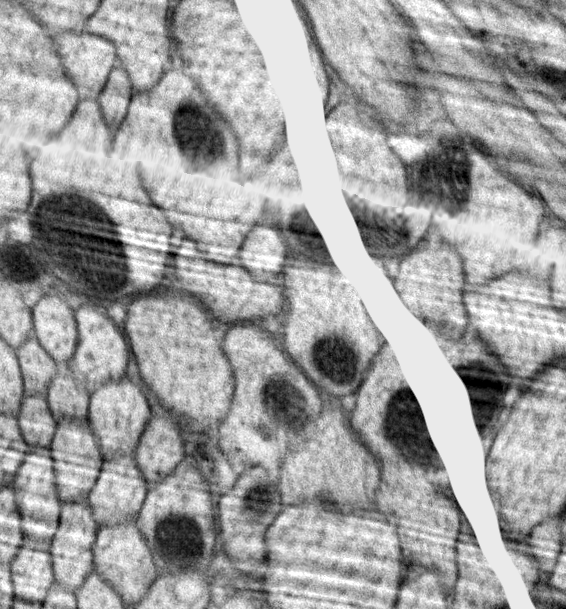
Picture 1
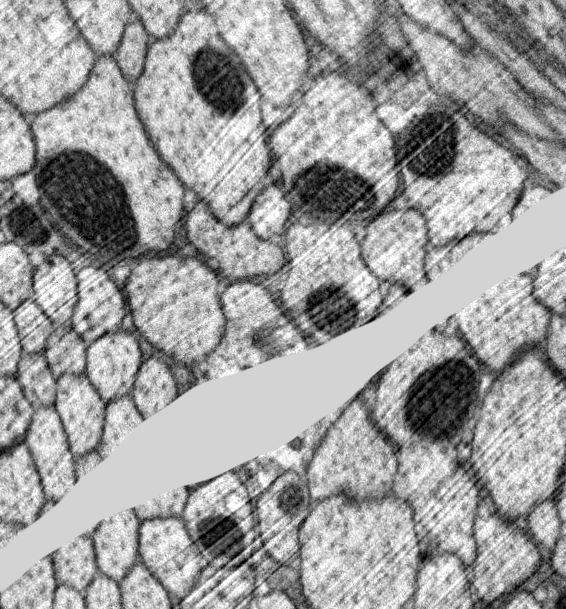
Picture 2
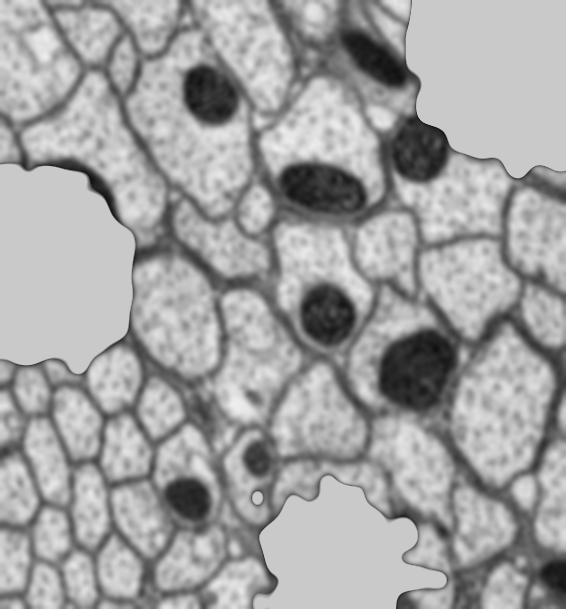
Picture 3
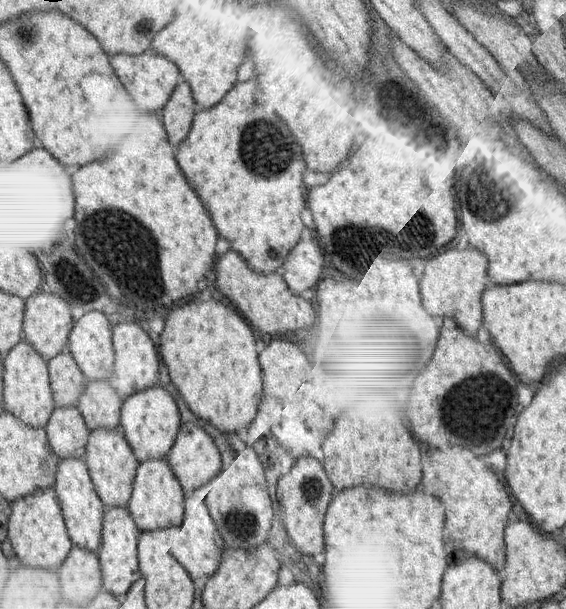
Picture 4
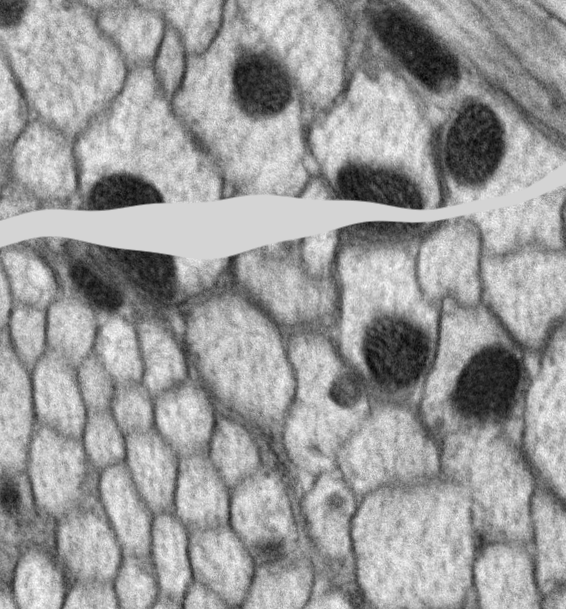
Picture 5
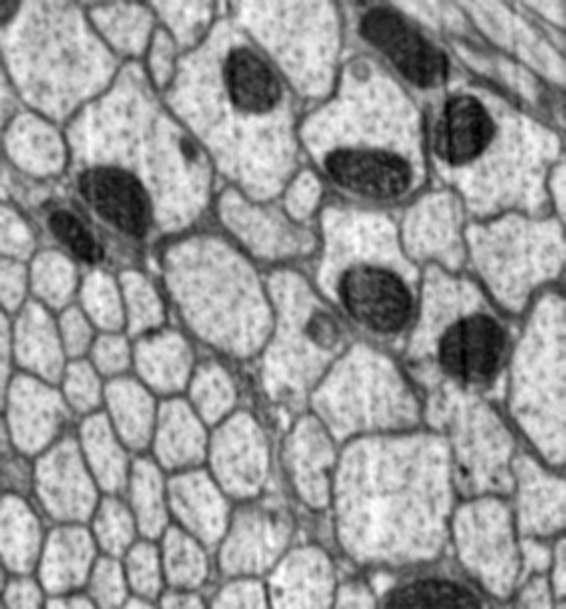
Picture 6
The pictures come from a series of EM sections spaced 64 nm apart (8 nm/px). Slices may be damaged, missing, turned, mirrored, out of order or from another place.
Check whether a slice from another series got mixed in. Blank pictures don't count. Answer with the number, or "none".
none

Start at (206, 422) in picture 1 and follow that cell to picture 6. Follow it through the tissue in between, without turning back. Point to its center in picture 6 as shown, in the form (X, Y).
(218, 293)

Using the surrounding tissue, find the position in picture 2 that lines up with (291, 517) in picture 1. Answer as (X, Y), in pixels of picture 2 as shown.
(317, 518)

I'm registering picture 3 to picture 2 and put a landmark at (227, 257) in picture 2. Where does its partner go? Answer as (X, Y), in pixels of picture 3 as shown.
(214, 261)

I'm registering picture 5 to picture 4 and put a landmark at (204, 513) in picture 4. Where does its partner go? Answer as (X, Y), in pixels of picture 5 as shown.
(230, 545)

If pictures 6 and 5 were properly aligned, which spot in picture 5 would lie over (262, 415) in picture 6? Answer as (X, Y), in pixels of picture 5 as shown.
(285, 469)

